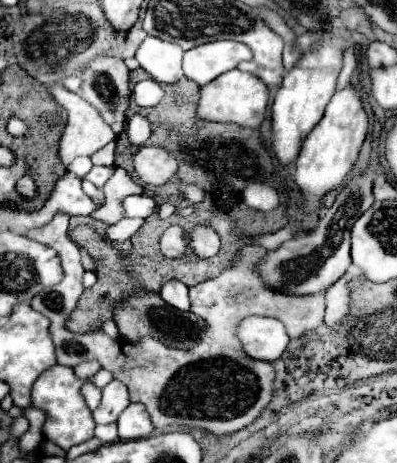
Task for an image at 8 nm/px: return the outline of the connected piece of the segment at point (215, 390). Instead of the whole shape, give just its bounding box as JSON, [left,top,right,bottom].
[25,214,325,436]

